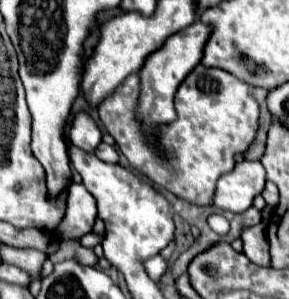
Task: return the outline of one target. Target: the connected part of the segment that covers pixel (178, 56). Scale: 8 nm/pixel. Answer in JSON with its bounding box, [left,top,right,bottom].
[139,20,211,124]

